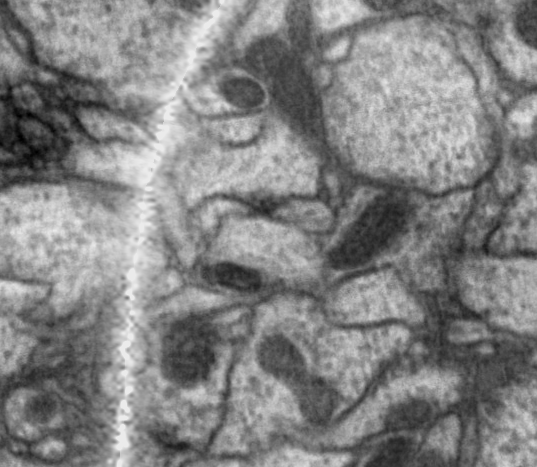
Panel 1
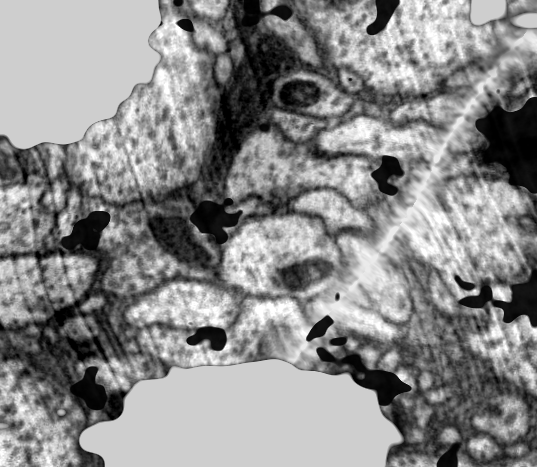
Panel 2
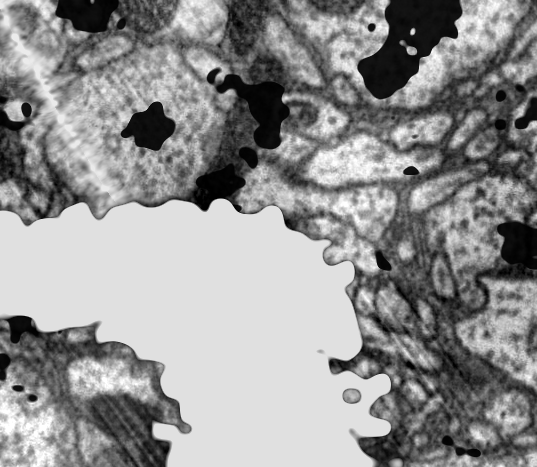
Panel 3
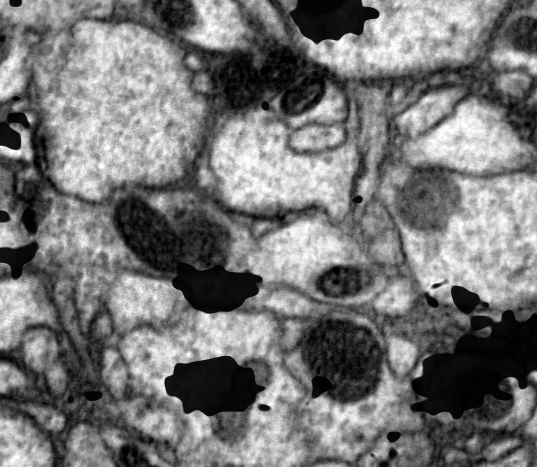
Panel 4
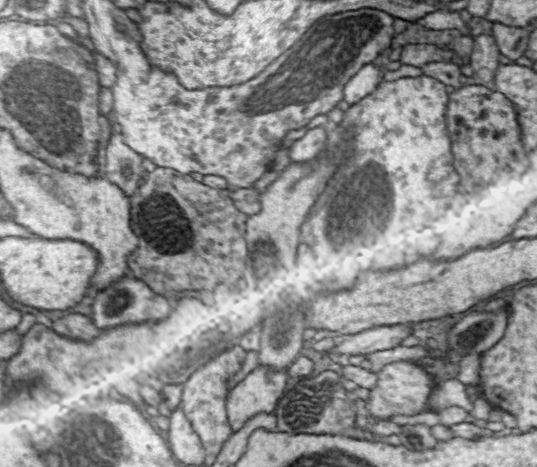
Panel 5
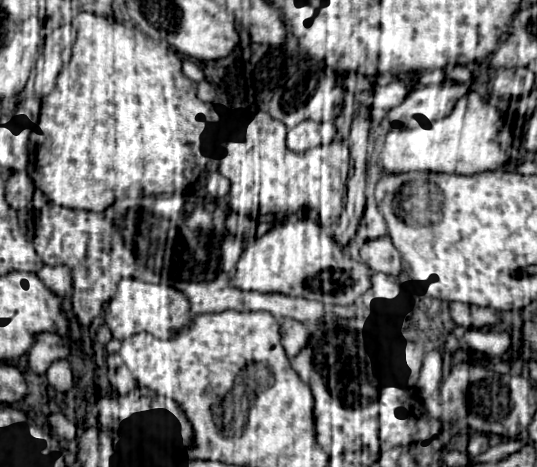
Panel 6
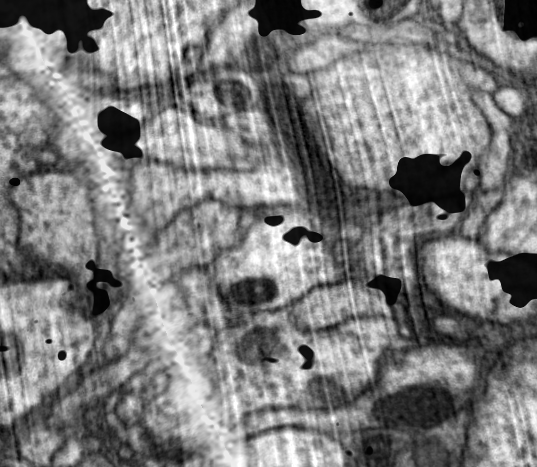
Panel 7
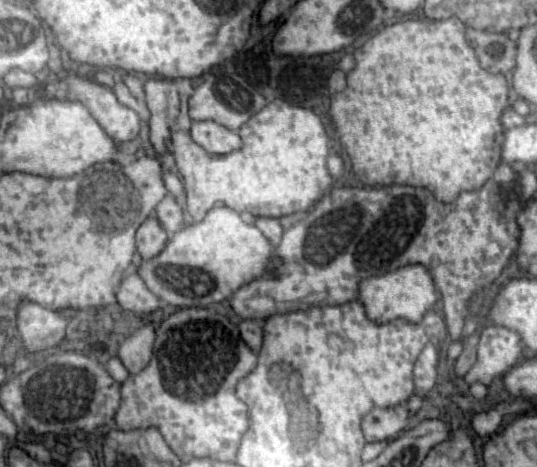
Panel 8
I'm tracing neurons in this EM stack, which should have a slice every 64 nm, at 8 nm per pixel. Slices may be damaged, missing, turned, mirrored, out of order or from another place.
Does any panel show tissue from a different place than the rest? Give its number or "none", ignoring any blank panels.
5

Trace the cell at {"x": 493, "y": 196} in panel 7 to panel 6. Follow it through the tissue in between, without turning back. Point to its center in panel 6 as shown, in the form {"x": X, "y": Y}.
{"x": 17, "y": 189}

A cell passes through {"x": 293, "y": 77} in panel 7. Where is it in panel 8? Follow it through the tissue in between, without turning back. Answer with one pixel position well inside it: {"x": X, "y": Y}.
{"x": 337, "y": 82}

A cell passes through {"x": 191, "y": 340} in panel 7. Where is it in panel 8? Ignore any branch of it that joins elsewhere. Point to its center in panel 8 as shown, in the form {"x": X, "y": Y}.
{"x": 251, "y": 332}

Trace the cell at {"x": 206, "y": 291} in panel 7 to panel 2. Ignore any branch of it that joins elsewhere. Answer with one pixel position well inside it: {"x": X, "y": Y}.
{"x": 354, "y": 250}

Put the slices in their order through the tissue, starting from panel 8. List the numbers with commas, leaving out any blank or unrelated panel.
8, 4, 6, 1, 2, 3, 7

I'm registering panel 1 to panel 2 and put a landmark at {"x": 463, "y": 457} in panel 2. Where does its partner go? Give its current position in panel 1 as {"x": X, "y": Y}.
{"x": 70, "y": 456}

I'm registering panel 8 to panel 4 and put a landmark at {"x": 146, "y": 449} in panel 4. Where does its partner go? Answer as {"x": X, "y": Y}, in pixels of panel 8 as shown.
{"x": 390, "y": 449}

